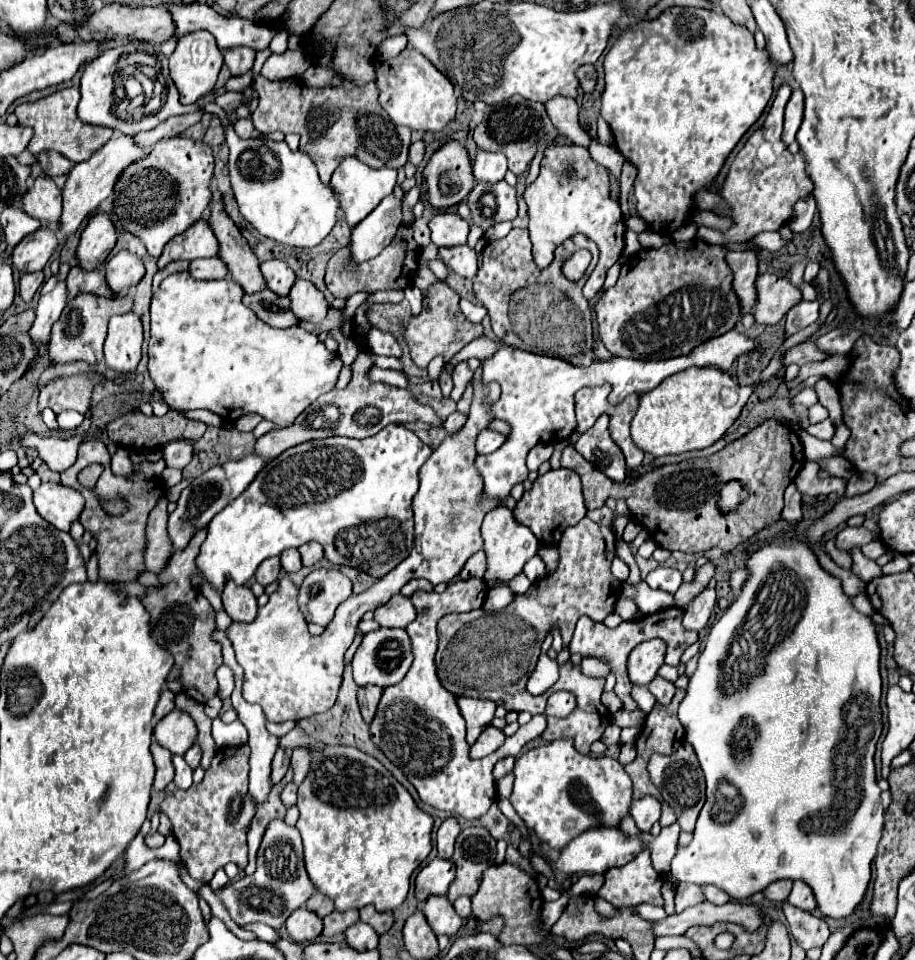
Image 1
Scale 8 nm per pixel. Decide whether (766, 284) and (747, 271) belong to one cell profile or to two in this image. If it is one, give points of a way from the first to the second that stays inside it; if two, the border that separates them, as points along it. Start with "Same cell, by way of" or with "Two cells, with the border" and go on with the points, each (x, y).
Two cells, with the border (753, 311), (754, 304), (756, 303), (758, 295), (756, 280), (758, 279), (758, 274), (762, 272)

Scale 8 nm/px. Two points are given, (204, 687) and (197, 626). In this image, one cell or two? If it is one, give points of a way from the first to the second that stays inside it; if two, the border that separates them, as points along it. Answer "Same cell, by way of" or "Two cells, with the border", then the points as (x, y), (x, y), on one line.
Same cell, by way of (206, 654)

